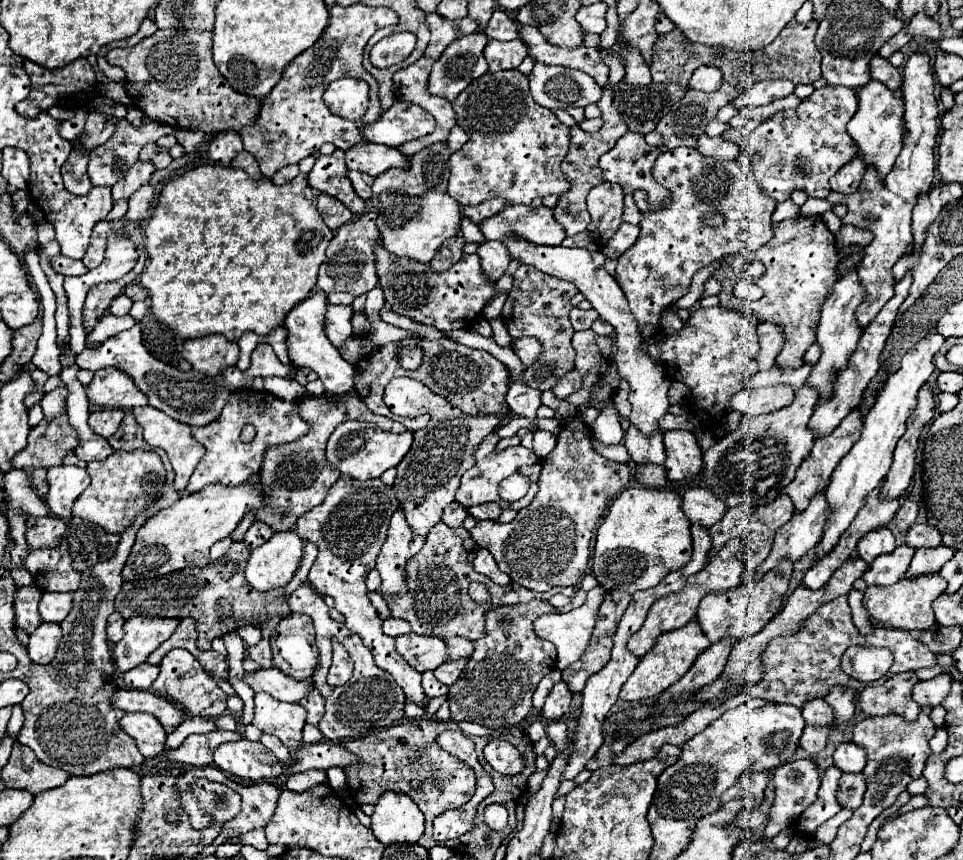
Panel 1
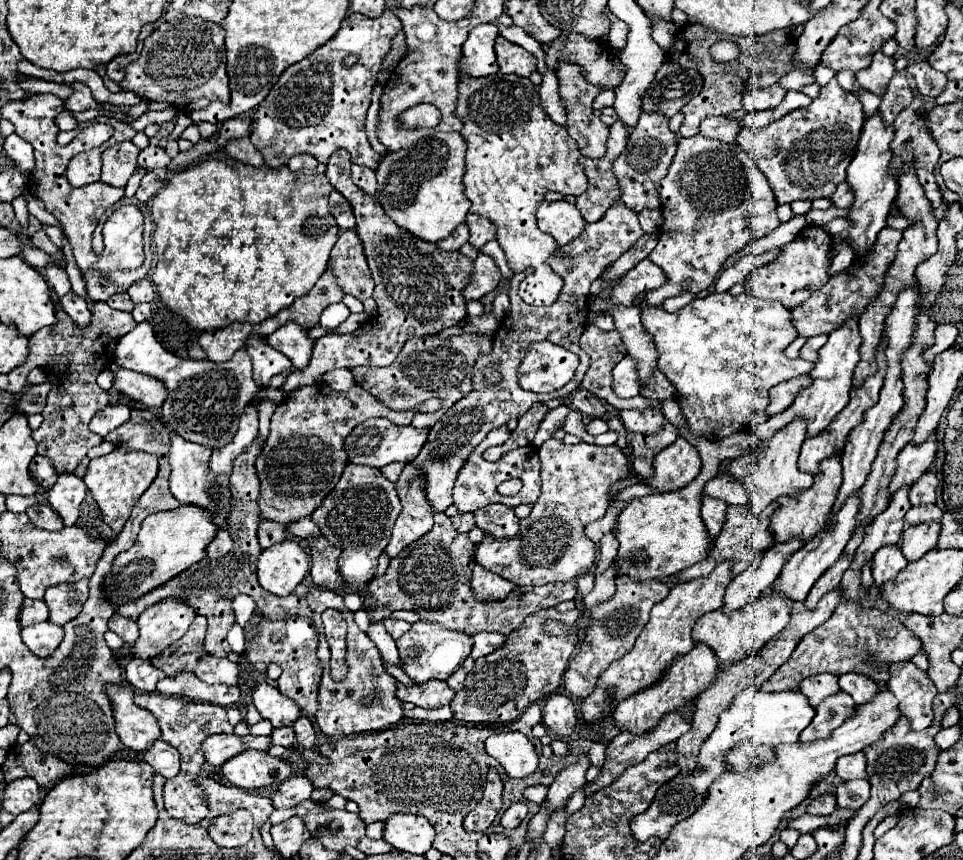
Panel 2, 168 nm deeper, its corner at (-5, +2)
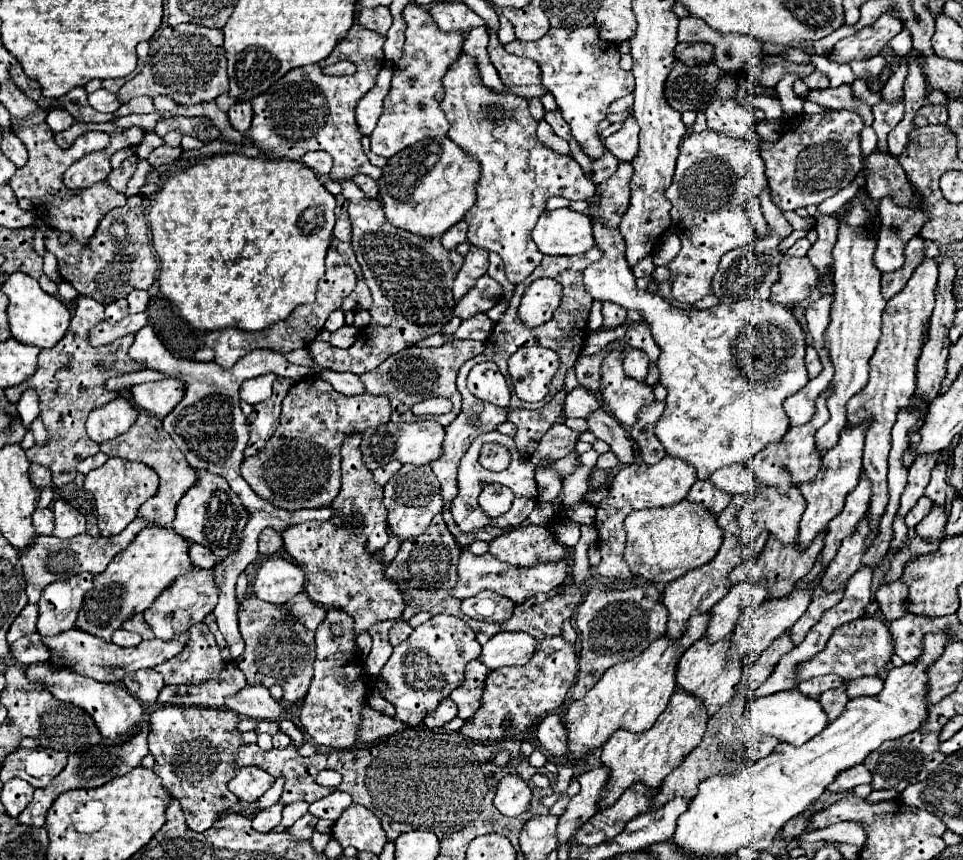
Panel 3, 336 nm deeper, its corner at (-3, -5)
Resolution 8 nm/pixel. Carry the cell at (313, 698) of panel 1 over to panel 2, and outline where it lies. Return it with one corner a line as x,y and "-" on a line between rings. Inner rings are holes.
260,618
254,624
252,638
246,644
246,662
254,672
268,668
268,664
278,664
282,668
282,676
278,680
278,690
294,700
306,716
314,716
318,710
318,686
322,676
322,666
316,658
318,648
318,632
310,618
286,618
286,620
264,620

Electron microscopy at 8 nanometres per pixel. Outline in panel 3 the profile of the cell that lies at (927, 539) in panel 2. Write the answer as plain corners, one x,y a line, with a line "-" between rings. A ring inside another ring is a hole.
932,507
932,515
928,515
928,519
922,519
916,525
916,535
928,543
938,545
944,539
944,527
946,527
946,511
944,507

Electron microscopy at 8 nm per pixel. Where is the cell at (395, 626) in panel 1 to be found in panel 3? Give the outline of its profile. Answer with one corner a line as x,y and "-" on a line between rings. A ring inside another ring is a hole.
396,621
396,625
390,629
388,637
390,637
390,645
396,647
400,645
404,639
408,639
408,635
412,633
412,627
406,621

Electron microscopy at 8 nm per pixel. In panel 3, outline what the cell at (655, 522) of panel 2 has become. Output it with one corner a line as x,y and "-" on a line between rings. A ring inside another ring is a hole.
680,501
672,507
632,511
624,519
624,529
628,535
624,559
630,571
656,585
668,585
688,571
706,565
722,545
722,531
716,525
716,519
704,507
690,501

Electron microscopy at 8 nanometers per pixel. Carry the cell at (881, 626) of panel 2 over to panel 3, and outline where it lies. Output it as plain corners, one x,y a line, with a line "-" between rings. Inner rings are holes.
880,617
856,619
852,623
840,625
830,635
826,647
820,653
816,653
808,661
802,661
796,667
796,671
794,671
796,685
802,683
802,681
808,681
812,677
828,675
828,673
838,675
844,681
850,681
850,679
856,679
856,677
878,677
878,675
882,675
884,669
888,669
892,655
894,655
894,639
890,635
886,621
880,619

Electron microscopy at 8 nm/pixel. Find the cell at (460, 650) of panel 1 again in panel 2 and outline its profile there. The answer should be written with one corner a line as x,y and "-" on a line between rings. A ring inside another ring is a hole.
478,632
474,636
474,648
472,648
472,658
480,658
486,656
490,652
494,652
496,648
502,648
502,644
506,642
504,634
494,634
494,632

